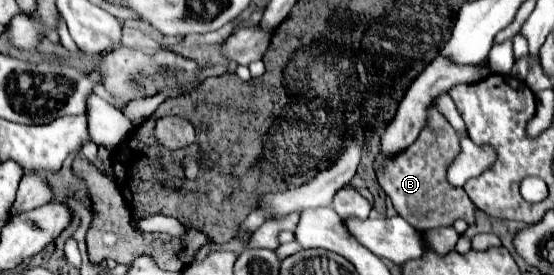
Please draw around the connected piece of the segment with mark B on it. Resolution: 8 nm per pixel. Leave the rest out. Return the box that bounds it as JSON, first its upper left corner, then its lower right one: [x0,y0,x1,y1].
[379,106,477,232]

